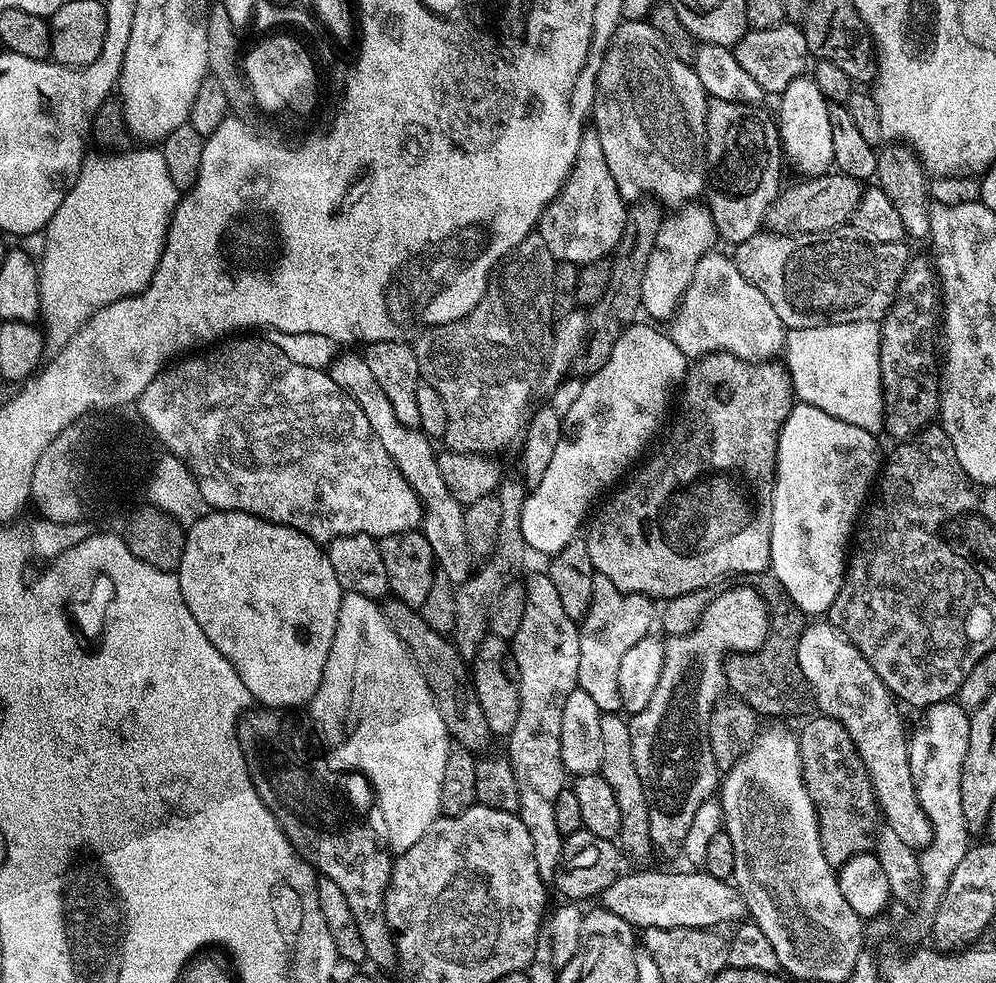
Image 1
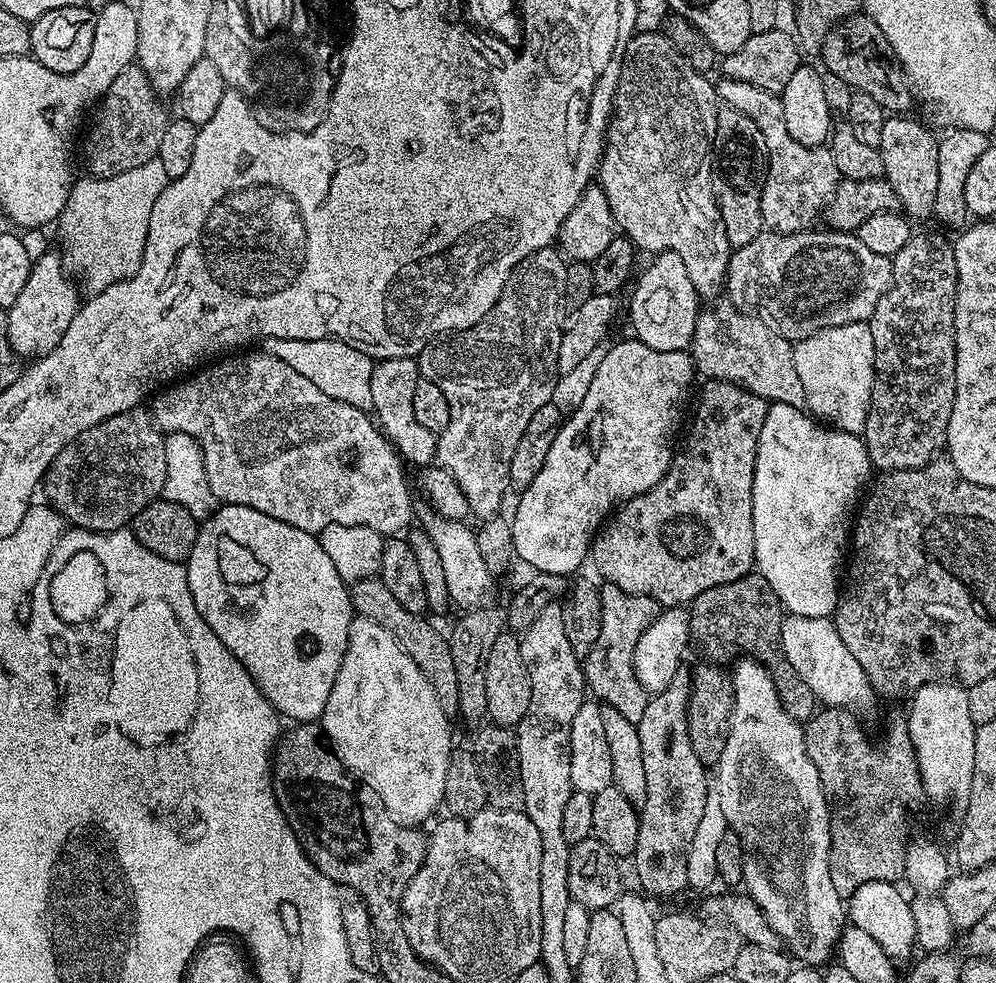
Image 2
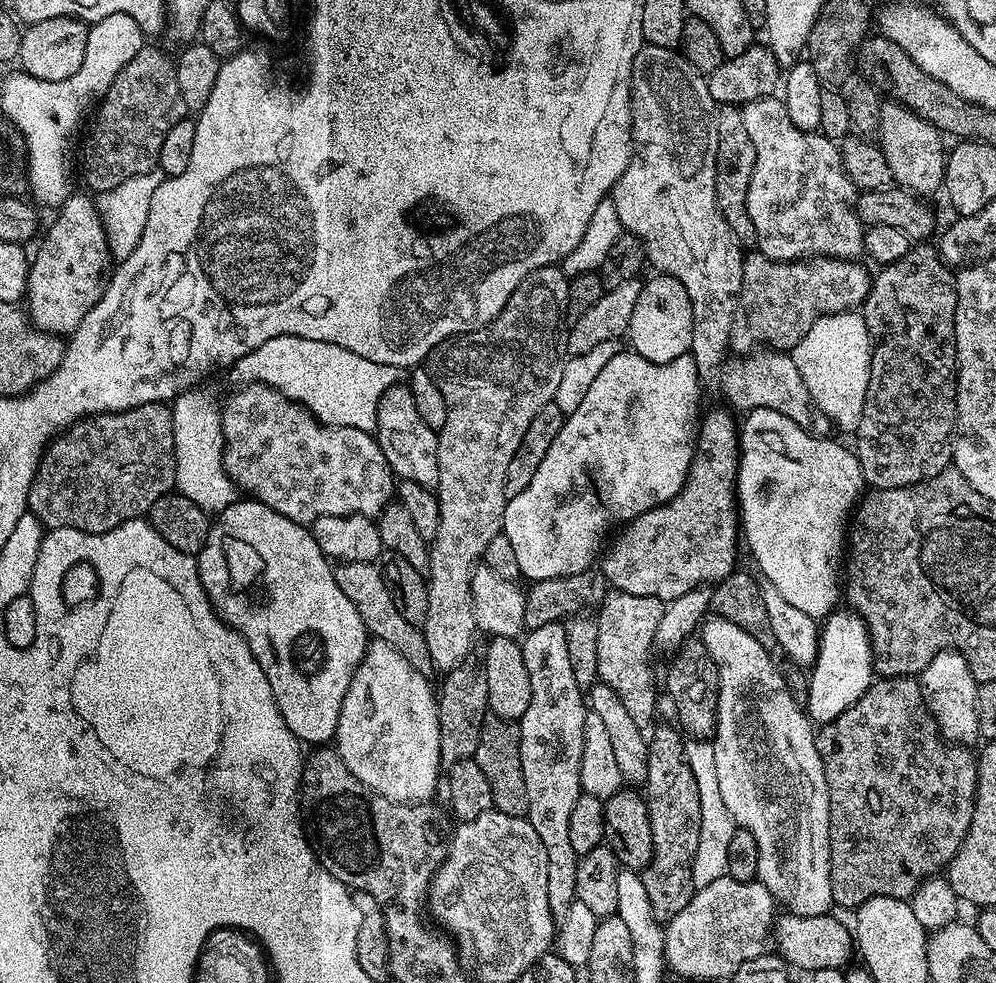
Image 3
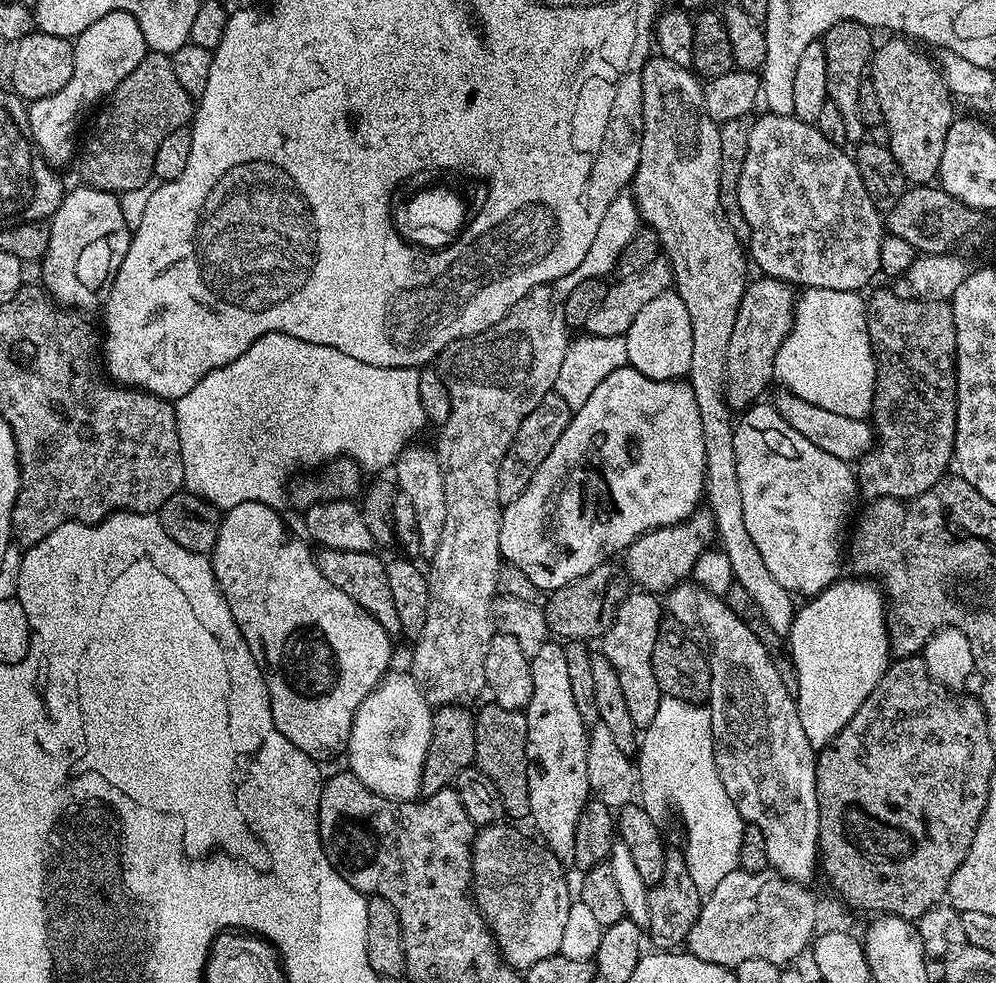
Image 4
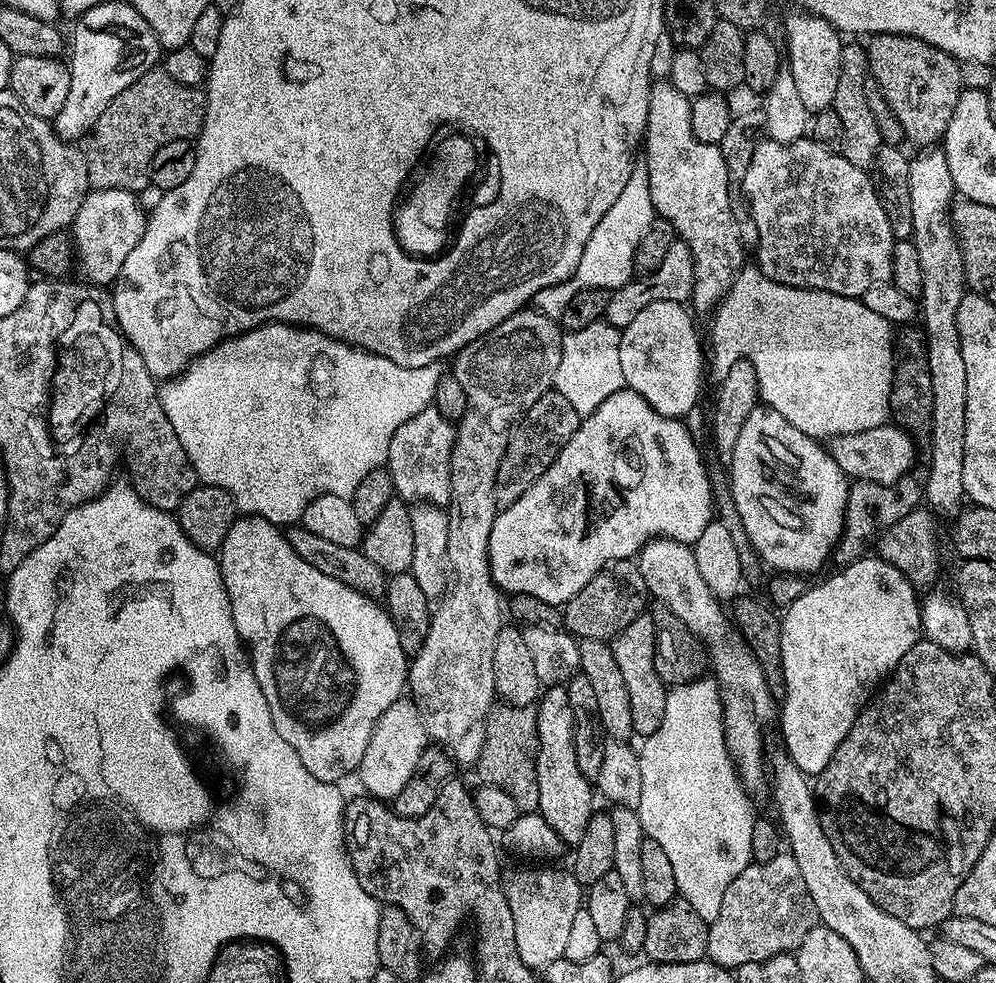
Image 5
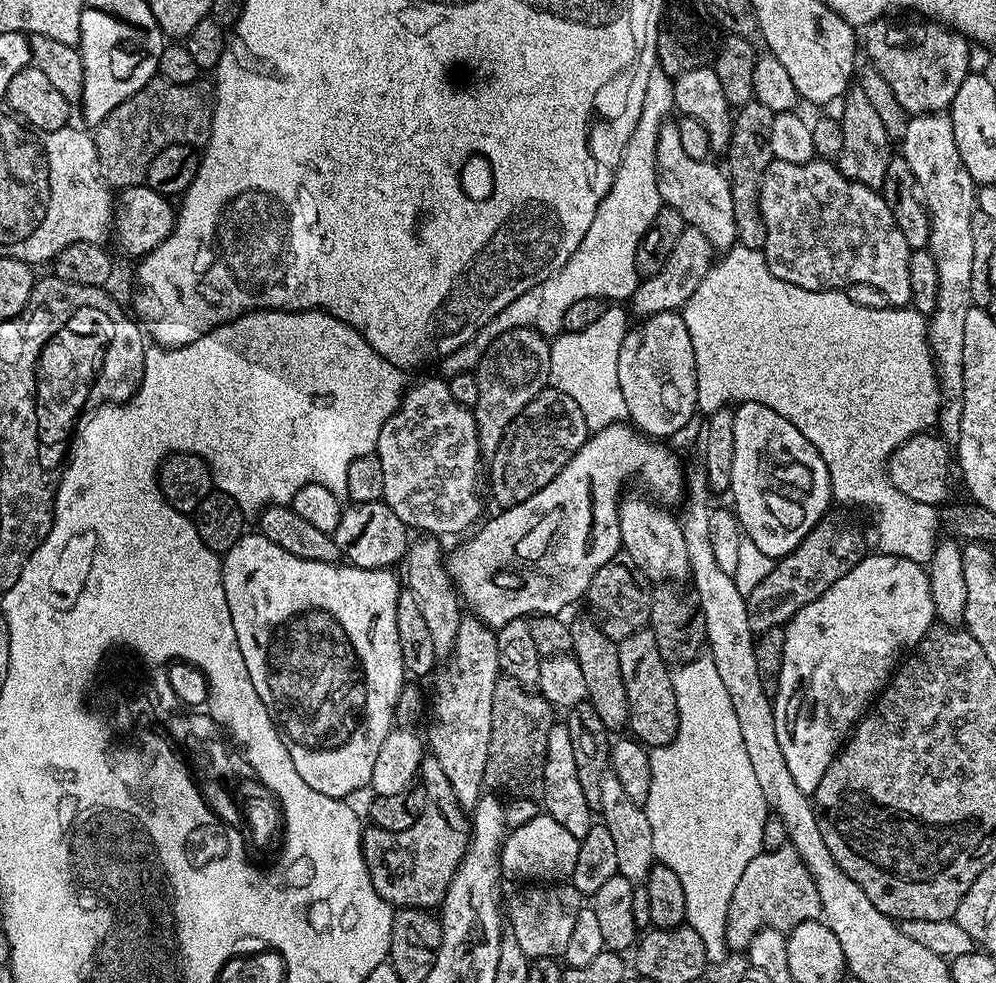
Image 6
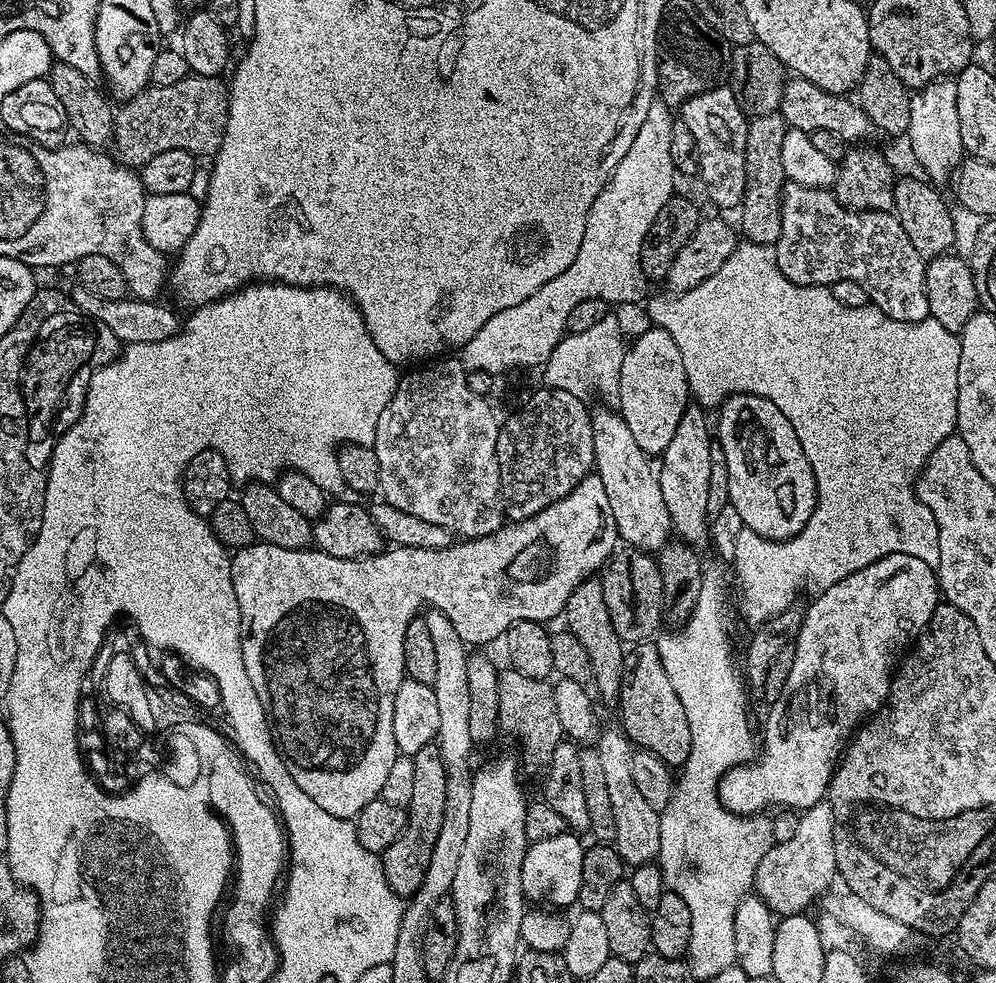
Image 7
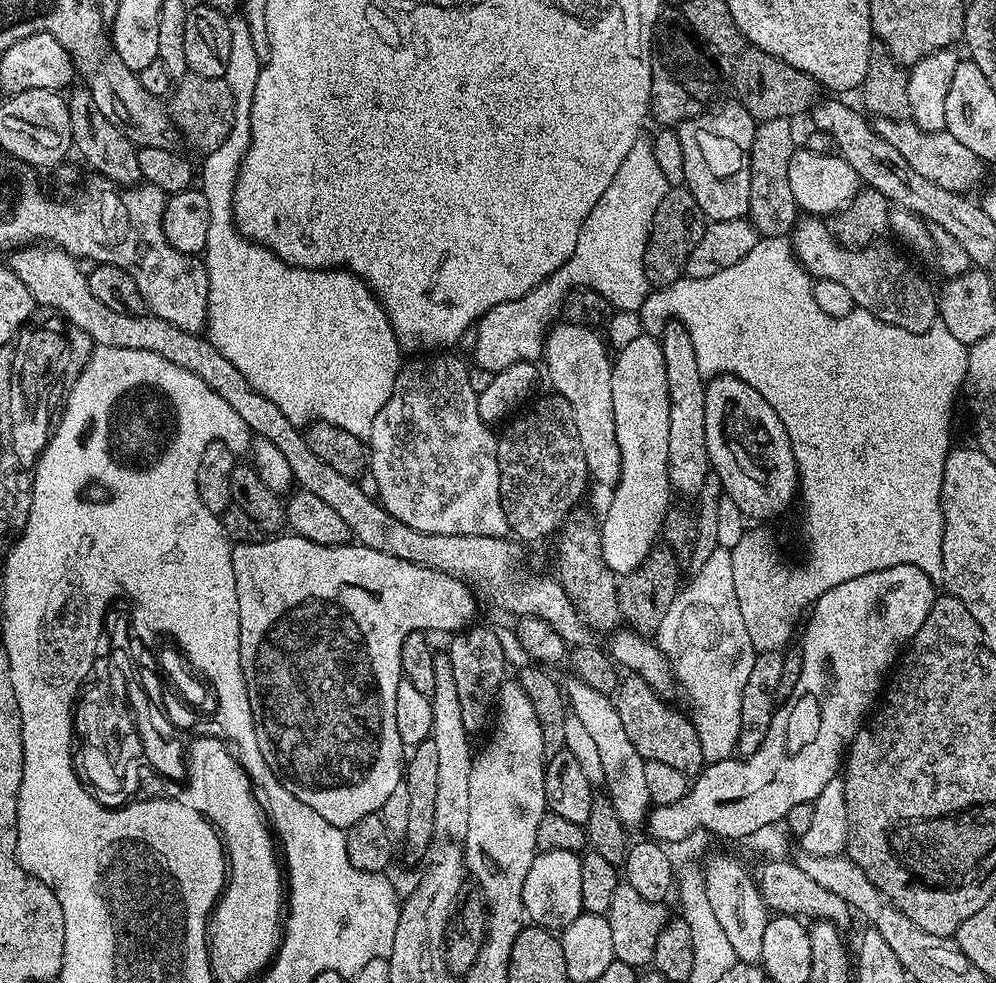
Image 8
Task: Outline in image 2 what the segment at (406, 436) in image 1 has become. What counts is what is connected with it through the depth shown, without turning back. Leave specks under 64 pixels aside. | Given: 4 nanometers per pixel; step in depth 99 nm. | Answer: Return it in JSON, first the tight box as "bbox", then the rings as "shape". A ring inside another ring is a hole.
{"bbox":[418,506,494,610],"shape":[[[424,506],[421,512],[419,509],[418,524],[426,534],[430,534],[434,546],[438,546],[438,558],[442,558],[442,571],[446,574],[449,601],[455,607],[457,604],[460,610],[481,607],[485,603],[484,596],[492,592],[494,573],[486,570],[486,562],[482,562],[475,531],[471,527],[468,529],[464,520],[448,520],[428,506]]]}

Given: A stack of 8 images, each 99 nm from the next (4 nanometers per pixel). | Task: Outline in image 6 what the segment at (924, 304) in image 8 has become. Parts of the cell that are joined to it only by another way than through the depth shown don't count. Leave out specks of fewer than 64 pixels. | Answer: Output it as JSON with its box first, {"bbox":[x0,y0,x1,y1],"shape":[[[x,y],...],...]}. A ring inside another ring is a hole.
{"bbox":[760,158,912,308],"shape":[[[813,158],[813,160],[805,164],[773,160],[770,167],[764,172],[764,177],[760,183],[760,209],[762,210],[762,222],[766,222],[766,242],[762,249],[762,255],[764,255],[768,263],[768,272],[774,274],[776,280],[790,282],[793,288],[810,290],[817,294],[828,294],[833,290],[845,290],[852,283],[865,283],[878,288],[879,292],[885,296],[885,301],[891,307],[904,308],[911,303],[909,258],[912,251],[900,228],[898,228],[887,202],[877,189],[867,188],[844,177],[839,167],[831,159]]]}

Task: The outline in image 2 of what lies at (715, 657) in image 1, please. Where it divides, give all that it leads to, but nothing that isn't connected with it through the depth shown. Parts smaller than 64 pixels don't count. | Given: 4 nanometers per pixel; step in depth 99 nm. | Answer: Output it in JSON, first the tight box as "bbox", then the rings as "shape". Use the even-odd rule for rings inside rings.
{"bbox":[634,670,710,898],"shape":[[[681,670],[674,682],[666,686],[666,690],[655,693],[649,699],[646,711],[642,714],[642,722],[636,724],[638,738],[642,741],[642,767],[646,770],[646,802],[643,808],[639,809],[640,829],[634,861],[636,860],[636,872],[640,875],[639,887],[652,898],[676,896],[688,888],[686,858],[690,842],[694,842],[694,834],[698,830],[698,822],[702,822],[702,810],[706,810],[710,791],[709,769],[698,758],[698,754],[694,754],[694,746],[690,744],[688,699],[691,693],[692,677],[687,671]]]}

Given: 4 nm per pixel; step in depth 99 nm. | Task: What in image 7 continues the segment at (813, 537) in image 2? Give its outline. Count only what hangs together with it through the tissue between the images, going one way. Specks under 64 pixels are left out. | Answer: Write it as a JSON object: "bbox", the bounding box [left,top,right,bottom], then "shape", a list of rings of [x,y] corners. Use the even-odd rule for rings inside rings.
{"bbox":[714,394,816,542],"shape":[[[734,394],[728,396],[722,401],[718,415],[720,415],[720,421],[715,421],[714,424],[714,436],[718,443],[722,446],[724,451],[724,461],[726,462],[726,470],[728,471],[728,477],[730,478],[730,498],[729,504],[734,506],[734,510],[738,510],[738,515],[742,517],[745,529],[753,536],[761,536],[766,538],[769,542],[773,540],[791,541],[792,537],[799,536],[800,532],[807,528],[810,522],[810,514],[814,514],[814,506],[816,505],[816,483],[814,482],[814,474],[810,470],[810,462],[808,461],[808,455],[802,450],[802,442],[794,434],[794,426],[790,422],[786,422],[786,414],[782,414],[782,410],[778,410],[778,406],[774,406],[774,402],[770,402],[766,398],[762,398],[758,394]]]}

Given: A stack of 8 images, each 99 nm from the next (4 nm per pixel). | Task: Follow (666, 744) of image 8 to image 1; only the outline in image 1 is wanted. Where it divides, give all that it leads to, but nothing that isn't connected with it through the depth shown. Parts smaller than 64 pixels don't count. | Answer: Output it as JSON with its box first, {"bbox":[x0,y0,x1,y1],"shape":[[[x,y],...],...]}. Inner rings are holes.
{"bbox":[578,575,657,714],"shape":[[[593,575],[590,606],[584,619],[578,624],[578,687],[586,690],[590,698],[594,698],[601,714],[616,714],[623,709],[622,694],[618,694],[618,670],[622,666],[622,657],[630,651],[634,642],[642,642],[642,638],[649,636],[657,616],[657,605],[651,599],[640,596],[637,592],[618,590],[618,586],[610,582],[610,578]]]}

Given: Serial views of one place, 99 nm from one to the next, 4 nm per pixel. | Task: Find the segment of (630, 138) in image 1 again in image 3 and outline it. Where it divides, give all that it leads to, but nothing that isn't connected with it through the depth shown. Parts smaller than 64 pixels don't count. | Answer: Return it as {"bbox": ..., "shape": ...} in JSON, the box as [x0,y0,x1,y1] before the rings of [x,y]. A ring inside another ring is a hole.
{"bbox":[610,44,744,390],"shape":[[[641,44],[638,54],[634,54],[632,67],[632,143],[635,159],[626,166],[622,178],[618,178],[610,193],[614,210],[618,210],[621,229],[640,240],[647,263],[651,267],[653,264],[657,273],[672,276],[686,286],[692,307],[690,354],[694,358],[701,385],[713,390],[720,387],[720,370],[730,352],[732,323],[736,299],[740,297],[744,265],[744,256],[732,239],[726,218],[722,218],[716,197],[717,107],[707,79],[677,49]]]}

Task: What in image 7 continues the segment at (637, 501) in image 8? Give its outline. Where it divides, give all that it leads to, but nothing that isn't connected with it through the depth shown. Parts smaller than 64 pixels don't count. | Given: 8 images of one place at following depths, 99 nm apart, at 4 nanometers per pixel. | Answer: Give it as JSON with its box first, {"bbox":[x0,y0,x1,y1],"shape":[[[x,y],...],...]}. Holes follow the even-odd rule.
{"bbox":[618,327,690,454],"shape":[[[648,327],[633,344],[627,345],[622,358],[618,411],[643,452],[662,454],[670,446],[674,429],[690,403],[688,368],[682,366],[680,344],[670,338],[669,332]]]}

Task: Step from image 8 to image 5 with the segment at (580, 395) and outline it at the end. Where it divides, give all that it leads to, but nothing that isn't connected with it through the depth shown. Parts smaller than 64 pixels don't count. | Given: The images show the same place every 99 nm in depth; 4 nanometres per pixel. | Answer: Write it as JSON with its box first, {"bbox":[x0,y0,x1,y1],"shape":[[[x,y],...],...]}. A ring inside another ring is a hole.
{"bbox":[638,538,778,788],"shape":[[[652,538],[638,553],[638,567],[642,582],[646,582],[649,597],[665,604],[704,645],[711,671],[717,686],[720,687],[722,710],[724,711],[724,737],[732,763],[745,788],[765,787],[766,784],[766,747],[764,748],[764,731],[775,725],[778,720],[778,700],[773,696],[758,666],[758,658],[746,647],[739,635],[734,634],[734,625],[726,615],[721,601],[706,586],[698,566],[694,562],[691,547],[680,544],[677,540]]]}

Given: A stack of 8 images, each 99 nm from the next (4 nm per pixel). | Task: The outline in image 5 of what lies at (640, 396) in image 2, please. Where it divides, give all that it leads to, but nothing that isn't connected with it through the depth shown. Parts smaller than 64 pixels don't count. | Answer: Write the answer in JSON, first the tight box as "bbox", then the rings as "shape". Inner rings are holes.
{"bbox":[488,386,714,606],"shape":[[[627,386],[622,387],[619,392],[610,394],[596,410],[585,415],[581,419],[578,430],[574,430],[570,442],[566,442],[566,446],[562,446],[558,458],[554,458],[554,462],[530,486],[530,490],[526,490],[526,494],[522,494],[522,498],[518,498],[518,502],[514,502],[509,508],[501,508],[496,513],[494,530],[490,530],[488,561],[492,581],[501,593],[513,596],[526,594],[547,604],[563,606],[570,598],[574,598],[574,594],[578,594],[578,590],[582,590],[582,586],[586,586],[586,582],[590,582],[590,578],[594,578],[598,572],[604,571],[613,561],[635,557],[651,538],[677,540],[680,544],[689,546],[696,544],[702,530],[706,530],[706,526],[714,518],[714,497],[709,469],[704,469],[700,448],[696,445],[691,430],[684,423],[683,419],[675,416],[658,414],[648,405],[646,398],[642,398]]]}

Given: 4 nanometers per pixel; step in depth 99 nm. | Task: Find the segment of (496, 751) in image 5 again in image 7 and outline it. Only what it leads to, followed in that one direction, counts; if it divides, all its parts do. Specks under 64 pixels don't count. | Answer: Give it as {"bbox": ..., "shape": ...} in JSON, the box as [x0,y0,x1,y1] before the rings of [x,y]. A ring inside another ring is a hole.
{"bbox":[498,666,565,778],"shape":[[[511,666],[498,671],[498,725],[499,731],[513,732],[524,743],[524,753],[519,753],[518,764],[523,775],[543,778],[548,775],[554,750],[565,739],[562,722],[558,722],[558,709],[554,706],[554,687],[548,680],[530,678]]]}

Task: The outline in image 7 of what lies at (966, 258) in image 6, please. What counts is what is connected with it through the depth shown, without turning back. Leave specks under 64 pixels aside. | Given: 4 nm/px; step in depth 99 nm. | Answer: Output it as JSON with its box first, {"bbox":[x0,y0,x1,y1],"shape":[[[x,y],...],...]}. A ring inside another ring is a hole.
{"bbox":[906,78,966,186],"shape":[[[941,78],[912,92],[906,143],[912,147],[913,158],[920,163],[920,168],[925,173],[920,172],[933,185],[943,186],[947,180],[949,183],[950,177],[966,156],[962,126],[958,126],[958,86],[955,79]]]}

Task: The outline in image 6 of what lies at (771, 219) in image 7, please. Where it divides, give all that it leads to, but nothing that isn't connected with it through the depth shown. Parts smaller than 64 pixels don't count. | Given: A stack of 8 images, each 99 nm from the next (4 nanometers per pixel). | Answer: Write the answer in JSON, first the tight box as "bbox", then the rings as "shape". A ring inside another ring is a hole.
{"bbox":[726,98,776,250],"shape":[[[755,98],[748,104],[739,105],[732,121],[732,137],[726,149],[726,175],[730,181],[730,198],[734,198],[736,238],[742,248],[750,250],[761,250],[766,242],[766,222],[762,222],[760,209],[760,183],[764,172],[773,162],[770,129],[775,117],[776,113],[770,110],[770,106],[762,106],[762,102]]]}

